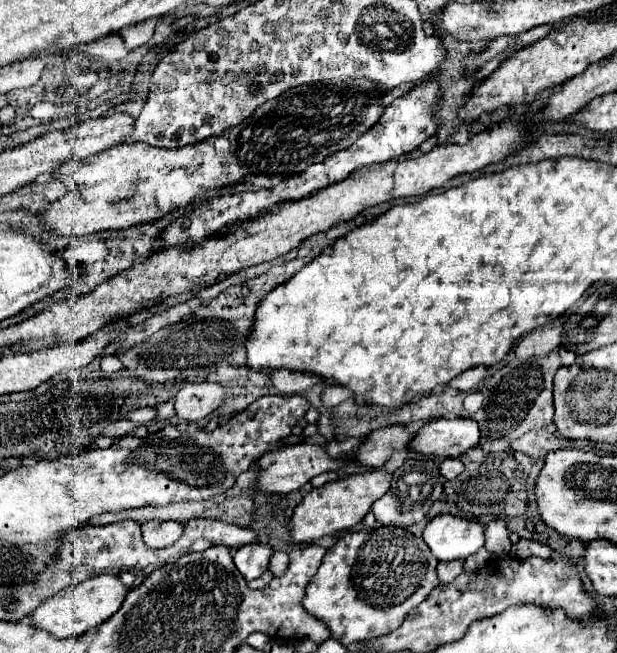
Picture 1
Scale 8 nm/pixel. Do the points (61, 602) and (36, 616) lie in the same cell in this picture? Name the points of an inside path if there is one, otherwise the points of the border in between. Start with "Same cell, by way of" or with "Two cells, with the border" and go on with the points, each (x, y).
Same cell, by way of (48, 609)

